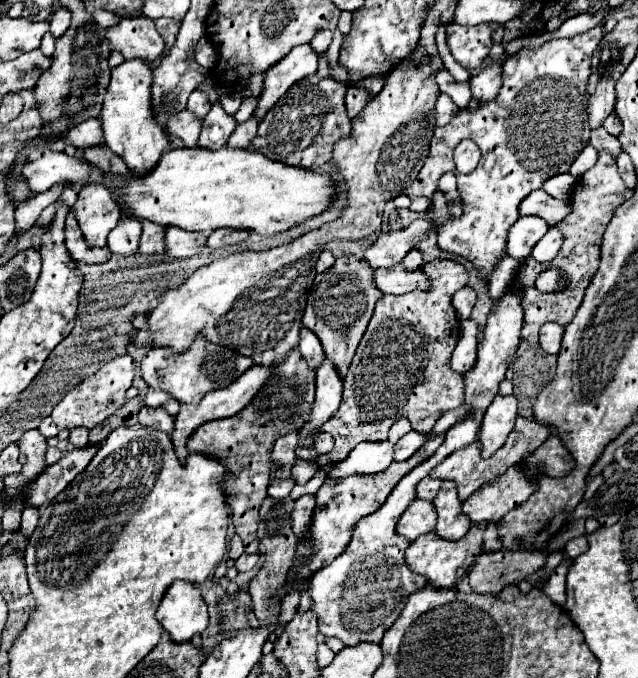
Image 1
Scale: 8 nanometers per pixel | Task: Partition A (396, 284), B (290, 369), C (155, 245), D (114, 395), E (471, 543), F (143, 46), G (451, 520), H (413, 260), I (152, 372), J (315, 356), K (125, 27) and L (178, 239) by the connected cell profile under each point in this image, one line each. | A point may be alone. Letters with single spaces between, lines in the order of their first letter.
A
B
C
D
E
F K
G
H
I
J
L

